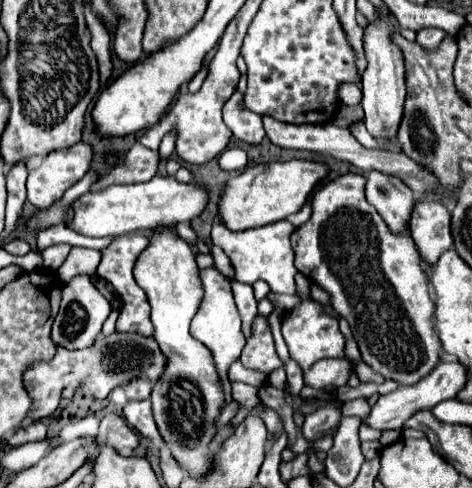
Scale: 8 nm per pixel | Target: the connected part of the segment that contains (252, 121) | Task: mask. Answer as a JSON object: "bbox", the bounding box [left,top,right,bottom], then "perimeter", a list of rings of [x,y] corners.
{"bbox":[223,90,265,144],"perimeter":[[[237,90],[223,106],[223,120],[235,138],[249,144],[259,144],[265,138],[263,120],[259,114],[245,110],[241,102],[243,94]]]}

